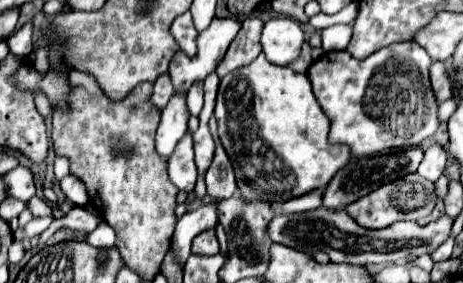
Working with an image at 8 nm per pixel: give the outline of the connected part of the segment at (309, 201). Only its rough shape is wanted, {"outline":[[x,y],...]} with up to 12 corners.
{"outline":[[324,190],[308,192],[280,206],[280,214],[316,210]]}

